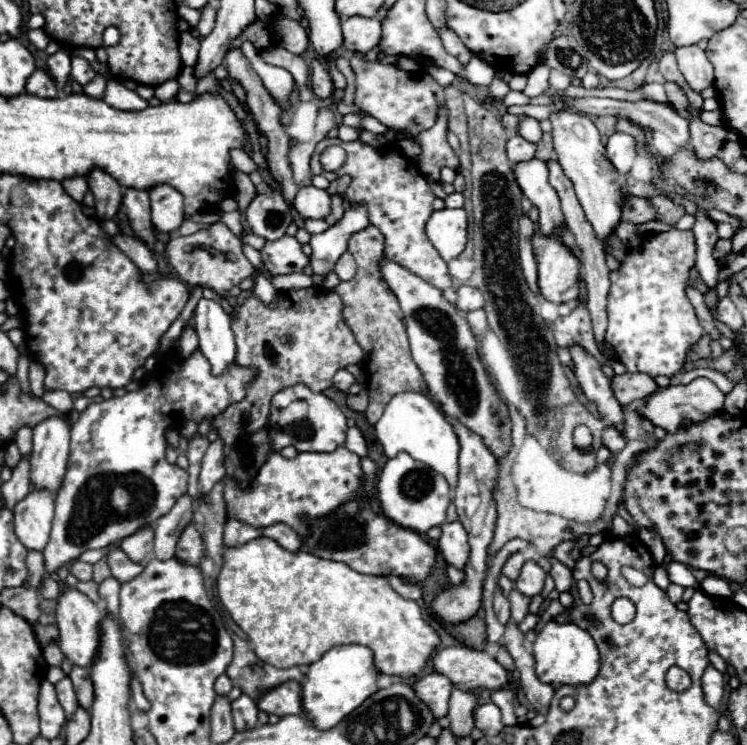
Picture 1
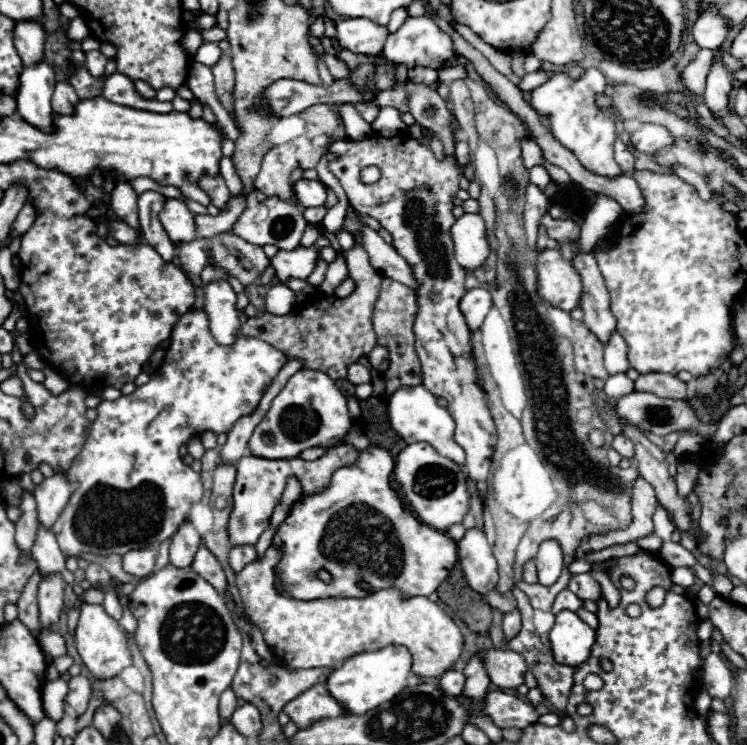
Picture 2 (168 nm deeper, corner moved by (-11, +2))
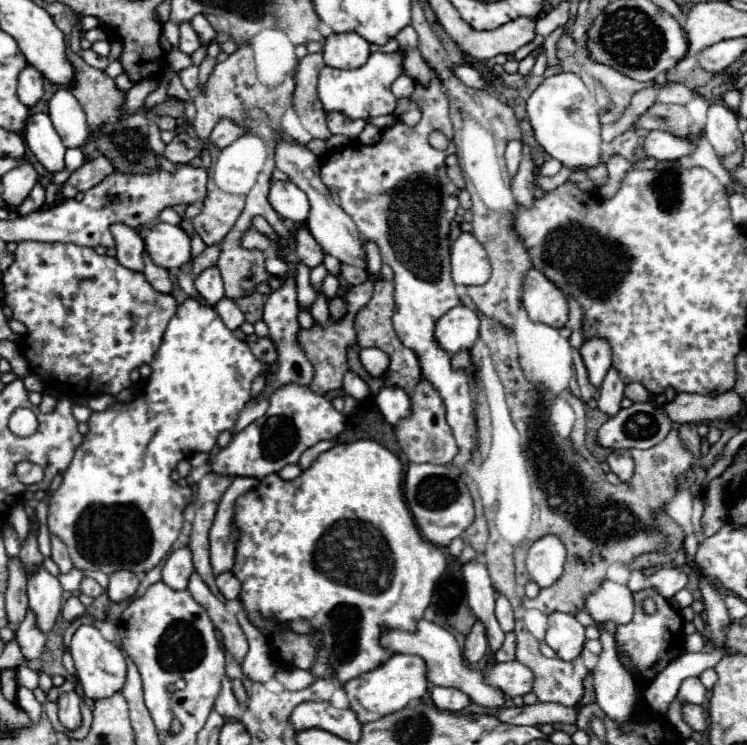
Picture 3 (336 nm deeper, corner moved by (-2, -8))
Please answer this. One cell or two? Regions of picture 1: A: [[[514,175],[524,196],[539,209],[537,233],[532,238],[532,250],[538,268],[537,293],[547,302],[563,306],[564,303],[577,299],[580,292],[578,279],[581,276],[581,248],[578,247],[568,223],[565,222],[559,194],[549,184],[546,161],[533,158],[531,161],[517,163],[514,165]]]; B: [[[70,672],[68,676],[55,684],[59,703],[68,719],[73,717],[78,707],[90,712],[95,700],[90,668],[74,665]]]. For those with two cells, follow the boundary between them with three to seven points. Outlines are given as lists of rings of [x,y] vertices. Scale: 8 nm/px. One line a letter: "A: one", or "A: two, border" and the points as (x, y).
A: two, border (537, 233), (545, 235), (554, 233), (579, 258)
B: two, border (68, 675), (74, 691), (78, 706)

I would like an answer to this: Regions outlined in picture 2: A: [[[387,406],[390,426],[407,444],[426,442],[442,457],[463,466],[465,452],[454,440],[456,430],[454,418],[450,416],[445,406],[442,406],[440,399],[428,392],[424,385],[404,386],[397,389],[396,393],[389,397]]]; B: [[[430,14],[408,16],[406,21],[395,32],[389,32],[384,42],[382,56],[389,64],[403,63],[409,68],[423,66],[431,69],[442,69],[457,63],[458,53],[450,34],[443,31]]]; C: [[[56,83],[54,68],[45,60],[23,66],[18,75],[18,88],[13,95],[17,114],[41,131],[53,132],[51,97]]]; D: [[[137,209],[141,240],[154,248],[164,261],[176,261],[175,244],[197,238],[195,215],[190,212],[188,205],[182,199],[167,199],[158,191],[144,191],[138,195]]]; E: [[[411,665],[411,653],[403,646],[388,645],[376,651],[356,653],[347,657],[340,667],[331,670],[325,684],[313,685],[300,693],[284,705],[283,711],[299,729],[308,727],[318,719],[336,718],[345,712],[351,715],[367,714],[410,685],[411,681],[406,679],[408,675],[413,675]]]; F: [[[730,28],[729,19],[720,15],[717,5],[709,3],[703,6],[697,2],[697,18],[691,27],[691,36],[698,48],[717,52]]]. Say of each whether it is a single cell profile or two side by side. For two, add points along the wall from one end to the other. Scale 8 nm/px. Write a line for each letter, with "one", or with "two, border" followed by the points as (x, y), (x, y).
A: one
B: one
C: one
D: two, border (166, 198), (158, 217), (161, 226), (174, 244)
E: two, border (325, 683), (329, 694), (345, 711)
F: one

